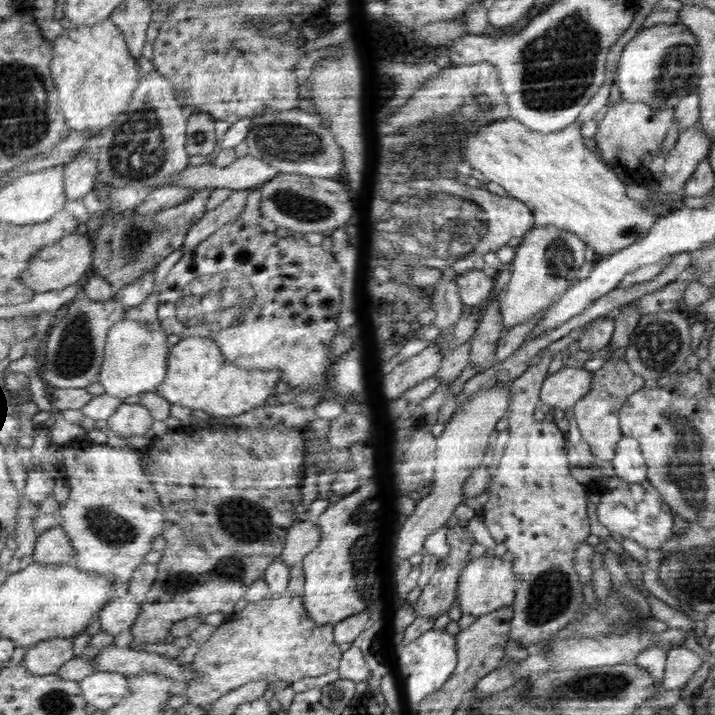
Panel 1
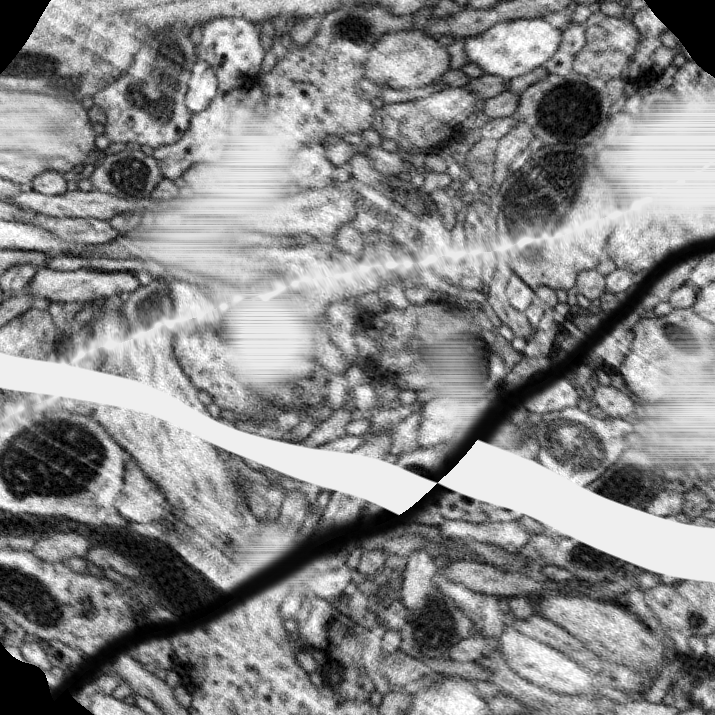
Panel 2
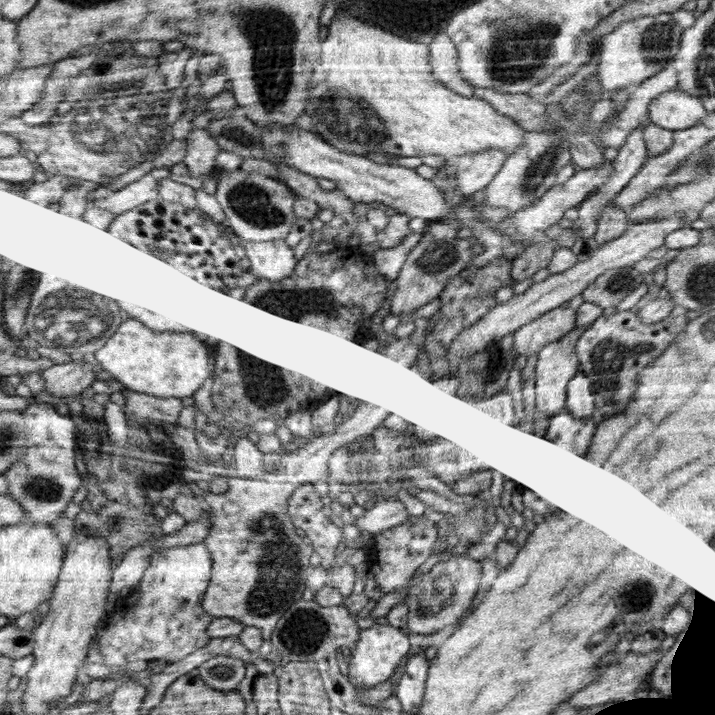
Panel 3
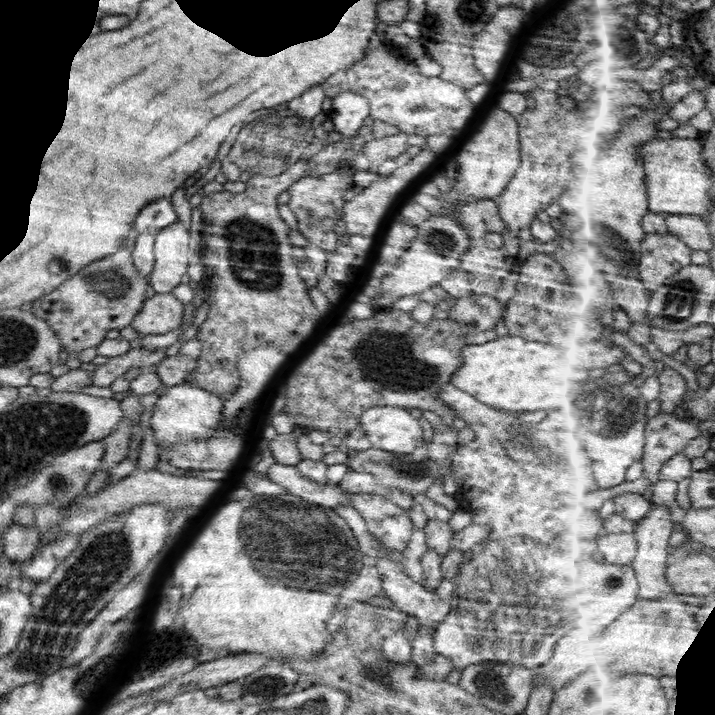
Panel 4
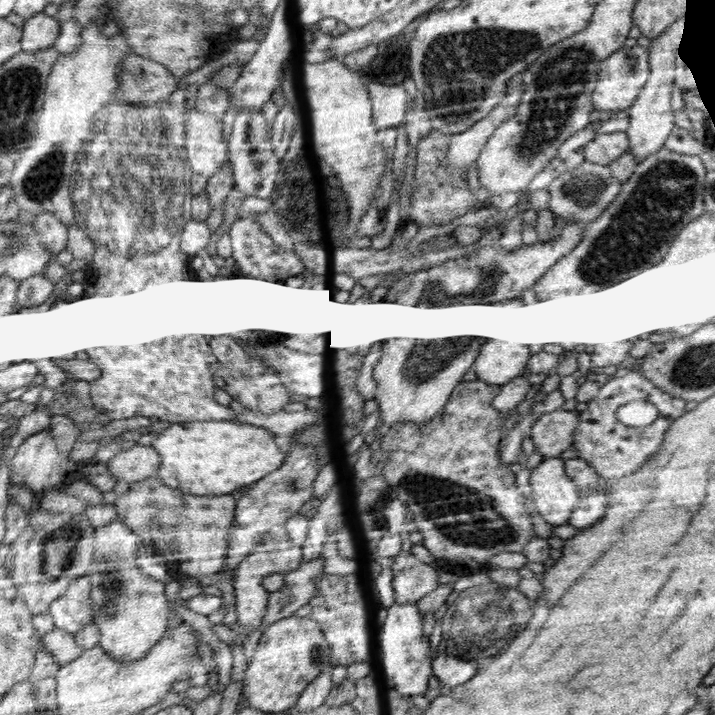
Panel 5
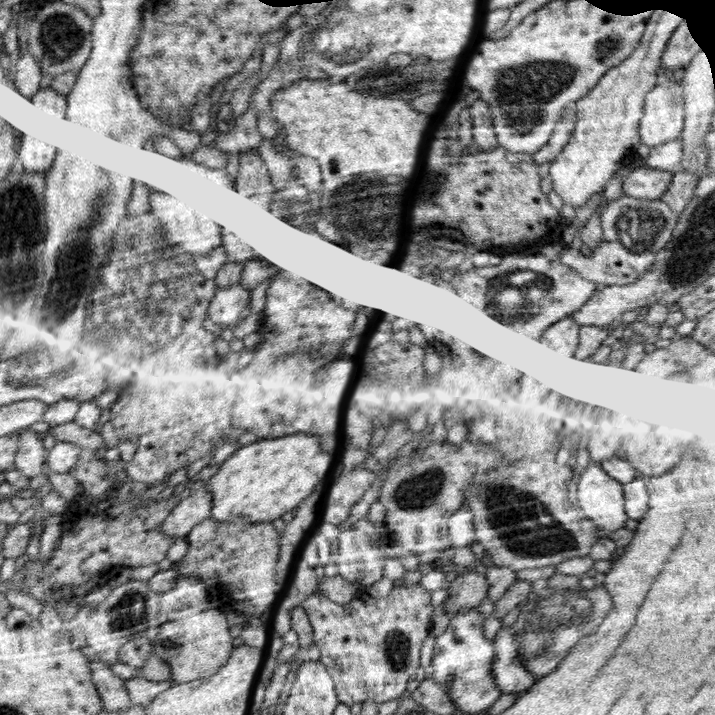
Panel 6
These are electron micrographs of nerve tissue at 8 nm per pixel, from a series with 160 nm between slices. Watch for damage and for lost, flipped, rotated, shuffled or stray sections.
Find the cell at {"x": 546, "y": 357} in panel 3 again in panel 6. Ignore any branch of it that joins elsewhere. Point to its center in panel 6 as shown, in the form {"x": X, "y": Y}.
{"x": 600, "y": 495}

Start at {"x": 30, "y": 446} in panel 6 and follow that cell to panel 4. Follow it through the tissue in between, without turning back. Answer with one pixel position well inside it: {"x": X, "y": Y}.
{"x": 652, "y": 533}

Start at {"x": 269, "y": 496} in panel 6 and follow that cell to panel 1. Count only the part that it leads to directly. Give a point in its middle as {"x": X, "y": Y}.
{"x": 201, "y": 378}

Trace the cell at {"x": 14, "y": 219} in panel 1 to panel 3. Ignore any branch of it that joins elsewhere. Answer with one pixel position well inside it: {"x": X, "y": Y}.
{"x": 3, "y": 145}

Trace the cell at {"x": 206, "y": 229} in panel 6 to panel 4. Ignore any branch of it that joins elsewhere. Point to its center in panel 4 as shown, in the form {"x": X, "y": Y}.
{"x": 411, "y": 597}

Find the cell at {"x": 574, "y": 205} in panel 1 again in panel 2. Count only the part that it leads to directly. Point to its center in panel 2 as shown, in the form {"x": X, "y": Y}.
{"x": 151, "y": 423}

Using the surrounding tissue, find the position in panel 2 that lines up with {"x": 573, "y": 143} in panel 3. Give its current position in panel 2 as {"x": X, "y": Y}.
{"x": 81, "y": 332}

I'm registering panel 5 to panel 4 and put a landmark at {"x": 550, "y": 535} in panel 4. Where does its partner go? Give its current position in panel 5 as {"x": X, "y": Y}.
{"x": 116, "y": 263}

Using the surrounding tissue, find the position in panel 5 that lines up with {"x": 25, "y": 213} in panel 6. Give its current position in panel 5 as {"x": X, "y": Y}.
{"x": 21, "y": 87}

